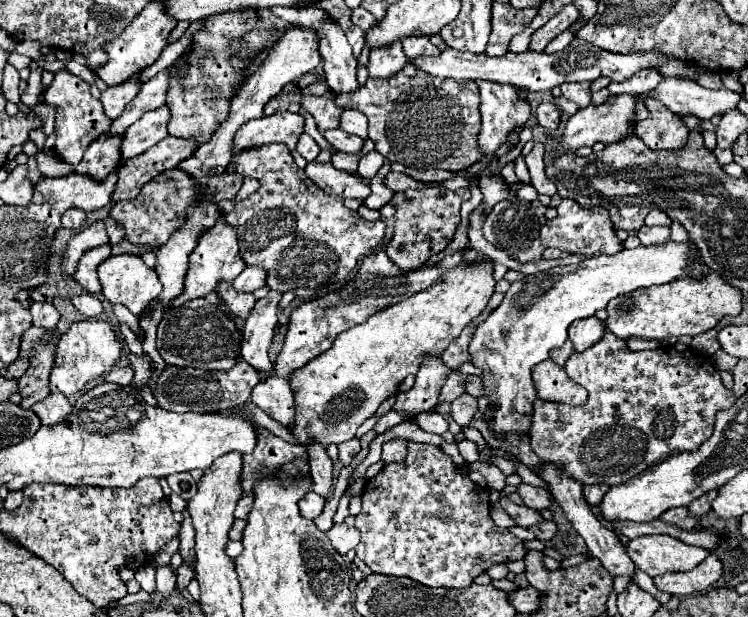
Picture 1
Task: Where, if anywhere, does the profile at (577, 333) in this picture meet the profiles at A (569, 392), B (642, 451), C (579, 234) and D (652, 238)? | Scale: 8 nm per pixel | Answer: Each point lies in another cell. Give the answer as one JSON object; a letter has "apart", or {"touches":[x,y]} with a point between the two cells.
{"A":"apart","B":{"touches":[592,344]},"C":"apart","D":"apart"}

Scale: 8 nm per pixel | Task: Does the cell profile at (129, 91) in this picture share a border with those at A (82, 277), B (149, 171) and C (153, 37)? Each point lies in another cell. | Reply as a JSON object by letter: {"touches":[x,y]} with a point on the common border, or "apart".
{"A":"apart","B":"apart","C":{"touches":[124,80]}}

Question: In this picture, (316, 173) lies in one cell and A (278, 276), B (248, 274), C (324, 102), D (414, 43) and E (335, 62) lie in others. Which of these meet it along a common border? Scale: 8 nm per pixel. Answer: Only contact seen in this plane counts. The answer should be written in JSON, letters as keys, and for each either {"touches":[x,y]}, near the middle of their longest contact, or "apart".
{"A":{"touches":[321,188]},"B":"apart","C":"apart","D":"apart","E":"apart"}

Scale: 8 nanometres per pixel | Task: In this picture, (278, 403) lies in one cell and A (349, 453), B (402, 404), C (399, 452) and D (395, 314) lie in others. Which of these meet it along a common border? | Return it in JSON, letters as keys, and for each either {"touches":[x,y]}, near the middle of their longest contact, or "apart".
{"A":"apart","B":"apart","C":"apart","D":{"touches":[293,400]}}

